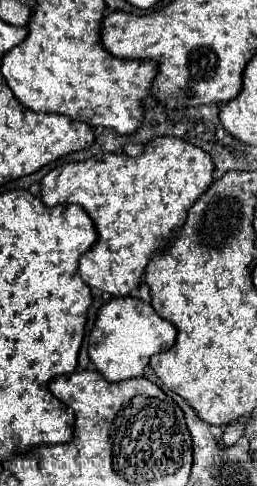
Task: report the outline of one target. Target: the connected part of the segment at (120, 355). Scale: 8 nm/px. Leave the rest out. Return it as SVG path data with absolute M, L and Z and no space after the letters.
M112 298L98 310L96 324L88 338L88 356L98 372L110 382L142 376L150 356L168 350L174 344L176 328L156 314L156 310L140 298Z

